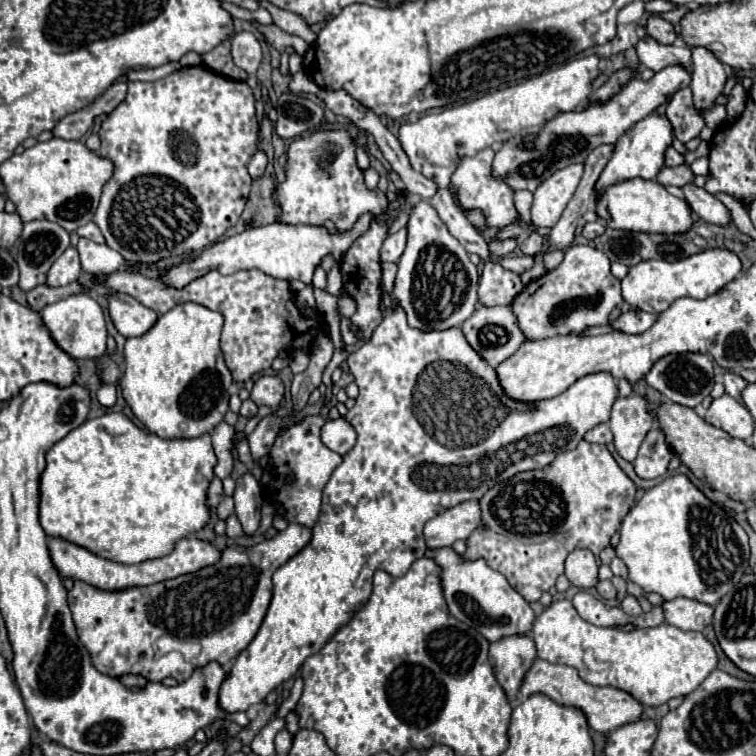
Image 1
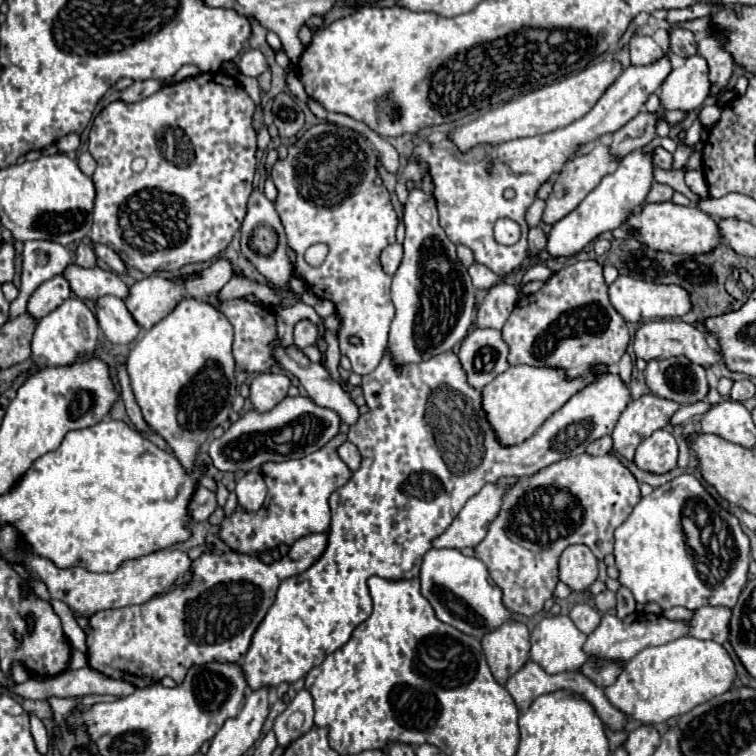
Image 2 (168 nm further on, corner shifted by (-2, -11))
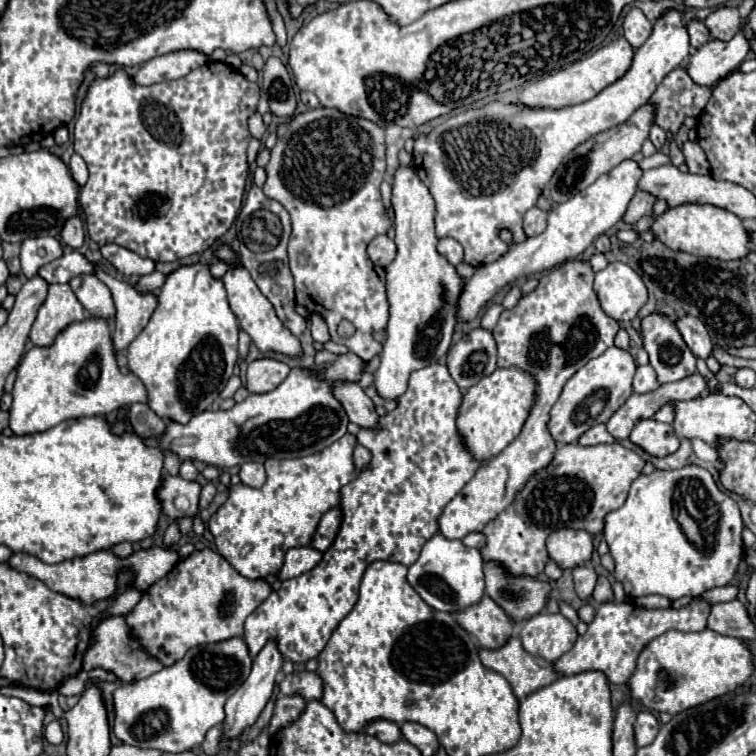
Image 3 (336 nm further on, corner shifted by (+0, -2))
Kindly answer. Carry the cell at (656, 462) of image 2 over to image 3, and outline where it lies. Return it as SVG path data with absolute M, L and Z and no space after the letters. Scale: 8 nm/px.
M642 419L630 433L630 441L654 457L666 457L678 451L680 439L672 425L656 419Z

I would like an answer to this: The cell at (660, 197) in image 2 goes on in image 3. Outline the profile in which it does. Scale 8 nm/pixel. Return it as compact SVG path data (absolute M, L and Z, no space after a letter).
M642 189L636 191L632 203L628 205L628 211L626 211L626 215L624 215L624 221L626 221L626 223L636 223L640 217L652 215L652 207L654 207L656 201L658 201L658 199L656 199L654 195L650 195L650 193L642 191Z

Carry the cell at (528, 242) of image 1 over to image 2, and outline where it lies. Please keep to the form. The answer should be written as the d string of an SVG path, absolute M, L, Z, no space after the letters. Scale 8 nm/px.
M540 226L530 228L528 246L530 246L530 252L540 252L540 250L546 248L546 234L544 234L544 230Z

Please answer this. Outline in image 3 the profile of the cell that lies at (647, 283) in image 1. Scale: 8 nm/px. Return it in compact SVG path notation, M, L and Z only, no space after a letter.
M610 263L594 281L600 305L616 321L630 321L646 305L648 291L640 275L626 263Z

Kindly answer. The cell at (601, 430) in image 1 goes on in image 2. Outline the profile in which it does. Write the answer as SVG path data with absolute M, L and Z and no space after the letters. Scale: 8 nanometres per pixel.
M602 436L602 438L594 440L594 442L586 448L586 452L592 454L592 456L604 456L604 454L612 452L612 438L610 438L610 436Z

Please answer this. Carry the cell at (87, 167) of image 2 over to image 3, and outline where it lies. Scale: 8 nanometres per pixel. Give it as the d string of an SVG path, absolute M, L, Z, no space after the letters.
M74 153L72 155L72 159L70 159L70 171L72 171L72 177L80 183L80 187L86 183L86 179L88 179L88 167L86 167L86 161L78 155L78 153Z

